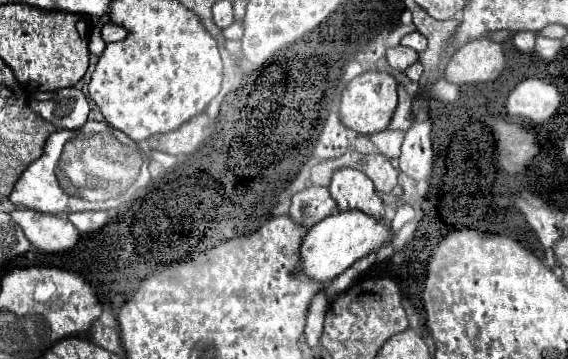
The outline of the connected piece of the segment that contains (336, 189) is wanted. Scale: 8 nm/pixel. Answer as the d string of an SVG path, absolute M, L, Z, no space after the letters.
M355 168L337 170L329 190L339 210L361 210L373 218L379 218L379 222L385 220L383 200L375 194L373 182L363 172Z

